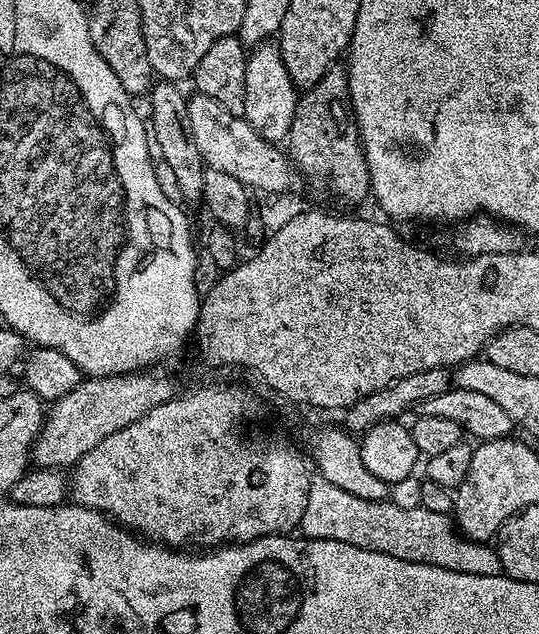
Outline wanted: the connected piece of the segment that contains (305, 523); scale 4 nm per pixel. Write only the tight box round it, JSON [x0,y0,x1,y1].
[299,475,502,575]

